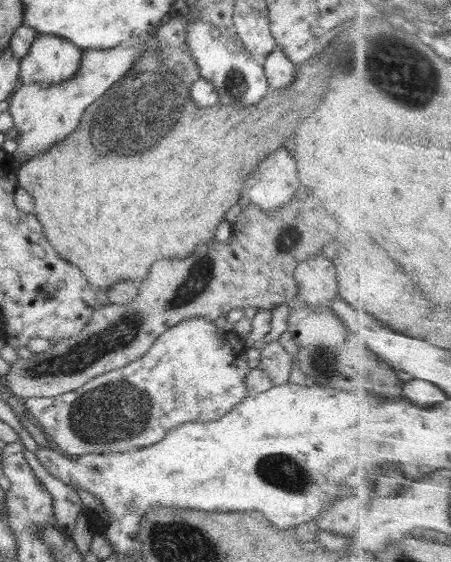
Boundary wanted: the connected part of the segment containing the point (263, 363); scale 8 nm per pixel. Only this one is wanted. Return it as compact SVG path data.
M279 341L265 343L260 349L260 363L258 365L273 381L274 385L289 383L289 374L295 367L295 356L289 354Z

